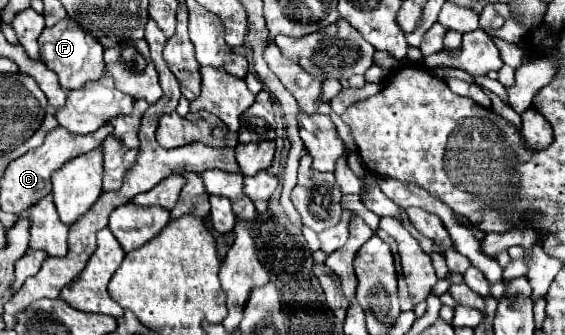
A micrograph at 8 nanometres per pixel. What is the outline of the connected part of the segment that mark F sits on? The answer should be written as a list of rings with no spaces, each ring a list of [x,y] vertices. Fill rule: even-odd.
[[[64,18],[56,26],[44,28],[38,42],[40,42],[40,56],[42,56],[40,60],[58,74],[62,88],[66,88],[66,90],[82,88],[86,82],[100,80],[104,76],[102,44],[98,44],[98,40],[94,40],[94,36],[90,36],[90,32],[78,28],[78,24],[74,20]]]

